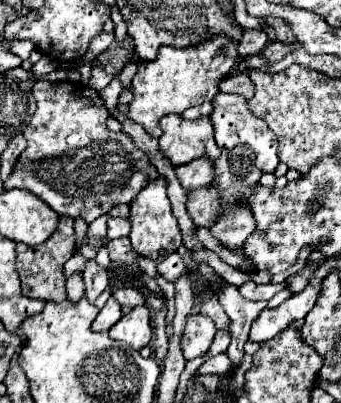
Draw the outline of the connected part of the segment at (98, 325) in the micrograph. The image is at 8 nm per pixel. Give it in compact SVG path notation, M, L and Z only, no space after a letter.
M110 297L110 299L106 301L106 305L100 309L98 317L94 319L92 331L108 331L108 329L110 329L112 325L116 325L120 319L122 319L122 307L120 307L120 303L118 303L114 297Z

